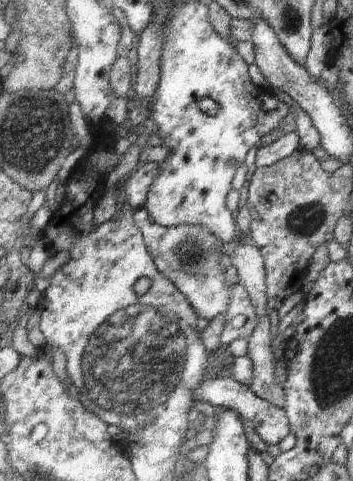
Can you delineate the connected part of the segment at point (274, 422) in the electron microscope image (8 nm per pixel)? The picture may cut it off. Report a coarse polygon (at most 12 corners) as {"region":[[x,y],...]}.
{"region":[[229,374],[203,379],[194,399],[249,419],[267,445],[290,434],[284,409]]}

